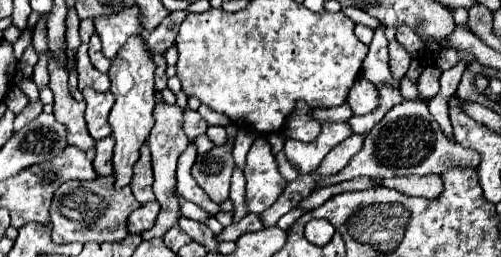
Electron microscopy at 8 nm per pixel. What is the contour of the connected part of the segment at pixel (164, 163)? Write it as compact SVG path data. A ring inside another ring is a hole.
M158 102L156 108L154 108L154 118L156 118L156 124L150 132L150 152L152 152L152 168L154 168L154 194L156 194L156 200L160 202L162 210L156 218L156 224L146 230L142 234L144 240L152 240L152 238L160 238L164 236L174 224L178 224L178 218L180 218L180 204L178 204L178 198L174 194L174 188L176 188L176 180L174 180L174 168L176 168L176 160L178 156L182 154L182 150L188 146L188 136L184 134L182 130L182 108L178 104L170 106L166 102Z

